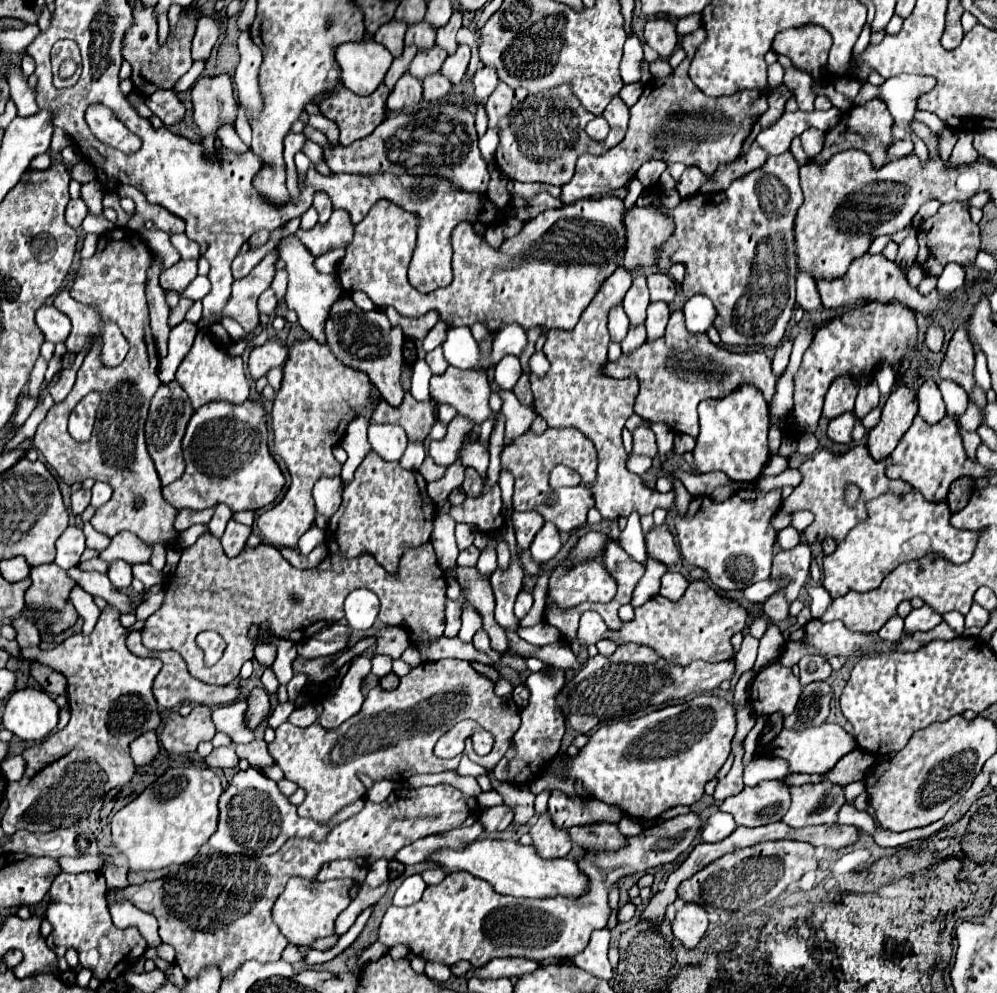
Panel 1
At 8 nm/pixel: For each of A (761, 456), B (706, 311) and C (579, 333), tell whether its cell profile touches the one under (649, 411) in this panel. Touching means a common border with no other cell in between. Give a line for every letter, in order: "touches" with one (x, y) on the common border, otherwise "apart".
A: touches (723, 396)
B: touches (687, 327)
C: touches (637, 395)

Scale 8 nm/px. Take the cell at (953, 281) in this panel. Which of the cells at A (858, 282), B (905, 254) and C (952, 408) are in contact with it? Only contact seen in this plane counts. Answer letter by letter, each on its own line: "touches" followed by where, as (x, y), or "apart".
A: touches (943, 294)
B: apart
C: apart

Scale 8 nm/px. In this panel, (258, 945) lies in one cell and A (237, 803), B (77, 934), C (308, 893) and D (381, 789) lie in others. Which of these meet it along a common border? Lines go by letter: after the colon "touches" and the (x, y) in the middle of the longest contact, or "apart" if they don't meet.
A: touches (290, 838)
B: touches (105, 897)
C: touches (277, 898)
D: touches (382, 800)

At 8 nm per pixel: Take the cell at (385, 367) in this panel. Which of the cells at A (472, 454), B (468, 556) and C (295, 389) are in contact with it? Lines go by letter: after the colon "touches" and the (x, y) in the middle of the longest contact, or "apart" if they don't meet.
A: apart
B: apart
C: touches (349, 366)

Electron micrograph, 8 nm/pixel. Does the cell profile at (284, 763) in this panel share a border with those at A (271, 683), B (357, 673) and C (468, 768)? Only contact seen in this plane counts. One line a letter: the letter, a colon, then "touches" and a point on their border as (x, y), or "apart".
A: apart
B: touches (343, 721)
C: touches (484, 767)

